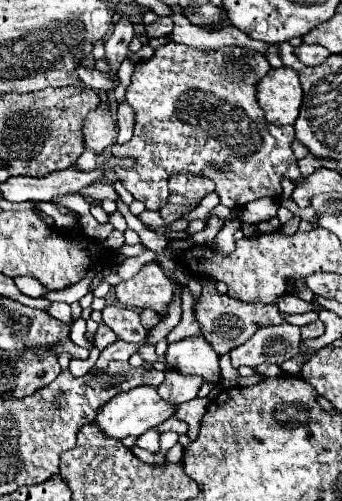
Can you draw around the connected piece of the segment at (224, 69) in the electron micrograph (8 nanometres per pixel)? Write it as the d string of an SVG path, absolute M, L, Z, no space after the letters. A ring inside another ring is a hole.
M168 42L164 46L160 46L154 56L146 62L138 62L134 66L134 72L132 72L132 84L126 88L126 100L128 104L134 108L134 114L136 114L136 128L134 128L134 136L130 142L126 142L124 146L112 146L112 154L114 156L132 156L138 160L138 164L130 170L124 170L124 168L116 168L116 176L124 182L124 188L140 202L146 204L148 210L160 210L168 200L168 178L170 174L174 172L192 172L192 174L202 174L202 176L208 176L214 184L216 184L216 194L220 196L220 204L228 206L228 208L242 208L246 206L248 202L252 200L258 200L262 196L272 196L272 198L278 198L282 194L282 186L280 186L280 180L282 176L288 176L292 180L298 180L300 178L300 172L298 172L298 164L296 164L296 156L292 152L292 142L296 140L296 134L278 134L278 130L274 130L272 124L268 124L264 120L264 114L262 114L262 108L258 106L258 98L256 98L256 86L258 86L258 80L270 72L270 62L264 54L260 52L252 52L252 50L246 50L242 46L224 46L220 50L196 50L196 48L188 48L188 46L180 46L176 42Z

